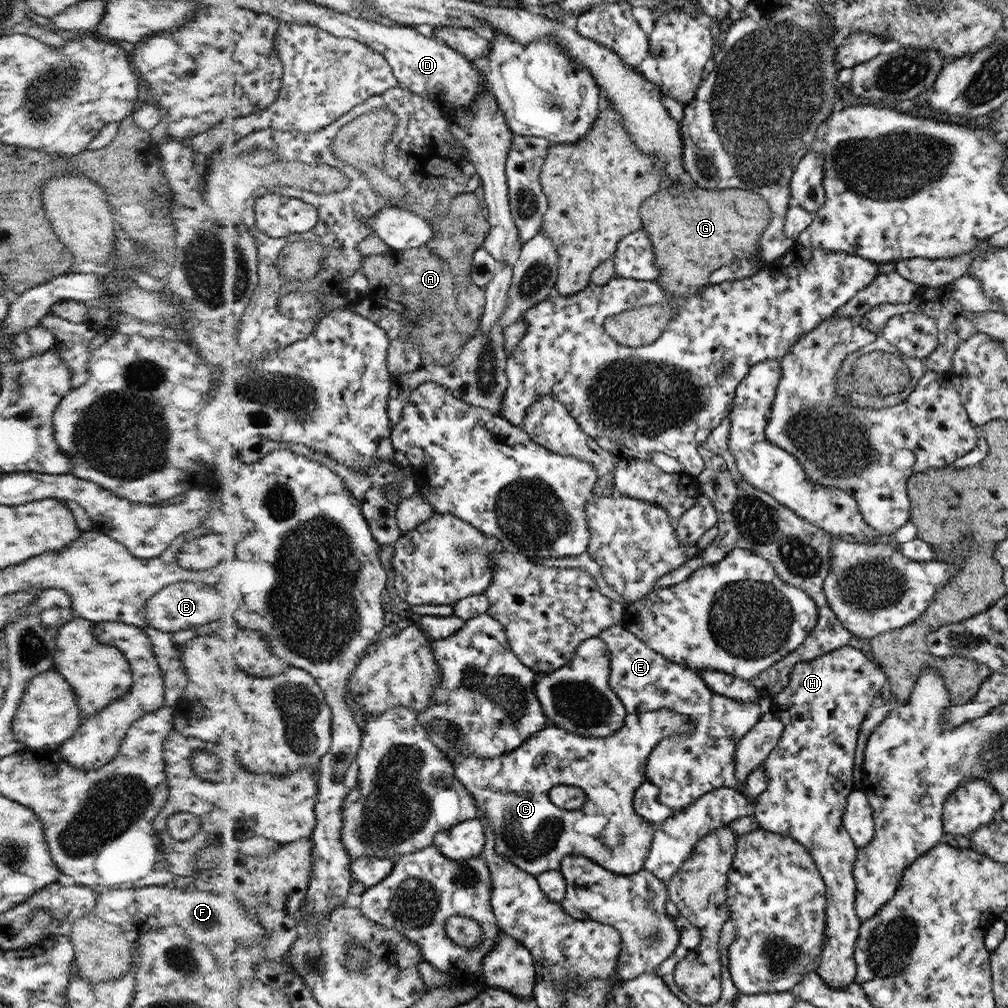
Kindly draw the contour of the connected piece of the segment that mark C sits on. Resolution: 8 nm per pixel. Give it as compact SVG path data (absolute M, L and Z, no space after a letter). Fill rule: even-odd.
M661 708L660 710L655 710L654 712L627 714L626 722L624 722L622 730L620 730L618 734L596 739L578 736L576 733L568 732L568 729L556 728L548 725L544 731L540 731L538 734L536 734L536 736L532 736L532 738L528 738L528 740L526 740L526 742L524 742L524 744L522 744L518 750L496 758L475 756L474 753L468 749L468 747L462 747L462 739L458 739L458 741L456 741L456 734L461 734L461 732L455 728L453 721L446 718L437 718L433 724L431 724L430 732L432 731L440 734L440 736L444 736L444 738L450 742L450 746L454 748L454 752L457 754L457 758L455 758L457 775L459 776L459 779L462 780L463 783L466 784L467 787L473 792L478 808L477 818L481 821L483 821L483 818L485 818L485 822L488 822L492 831L496 833L496 840L494 840L494 848L496 849L496 853L498 853L500 856L504 856L504 859L508 859L510 863L514 864L514 867L518 867L518 869L522 870L523 872L536 877L537 875L541 875L549 871L559 870L562 867L564 856L568 855L586 856L586 858L596 862L596 864L602 866L604 869L618 875L635 875L636 872L643 871L646 867L647 856L651 853L651 848L654 844L655 832L658 830L658 825L653 825L651 822L644 820L644 817L641 817L639 813L635 811L633 803L635 792L638 790L638 788L640 788L643 782L647 780L646 768L648 758L654 748L658 746L659 740L667 739L672 735L679 735L680 733L693 733L695 730L693 730L693 726L691 726L690 716L685 716L685 714L680 712L674 712L670 708ZM560 785L580 787L586 795L586 802L584 803L584 806L578 810L574 810L573 812L558 808L551 801L550 792L552 791L552 788L559 787Z

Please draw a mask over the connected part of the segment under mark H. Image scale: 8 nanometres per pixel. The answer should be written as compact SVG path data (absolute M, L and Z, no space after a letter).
M847 645L846 647L839 648L836 651L829 652L826 655L819 656L818 659L811 661L796 663L792 672L791 680L784 687L782 692L775 694L772 699L774 700L774 710L778 714L782 724L784 724L784 730L776 748L770 751L770 754L766 757L763 762L765 766L765 775L767 776L768 786L766 790L756 797L756 816L755 819L759 821L760 829L767 829L768 832L774 832L784 837L790 836L795 837L795 840L807 848L808 852L814 857L815 864L818 866L819 872L823 876L824 882L826 882L827 898L829 900L827 906L827 928L826 935L828 940L824 944L822 952L822 964L819 968L818 974L823 978L824 982L831 985L832 988L846 988L849 984L855 982L855 978L858 975L858 965L855 961L855 948L857 946L857 939L859 938L859 928L861 927L862 921L859 919L859 915L855 912L855 900L858 898L857 883L855 878L855 864L856 860L859 859L859 847L856 846L855 842L851 840L850 834L847 832L846 827L843 824L843 815L846 812L846 806L848 798L852 791L859 787L854 782L854 766L855 766L855 750L858 746L858 730L861 730L864 718L872 706L872 700L876 696L876 692L886 684L886 677L888 674L883 670L880 670L876 664L872 664L860 650L856 650L855 647Z

